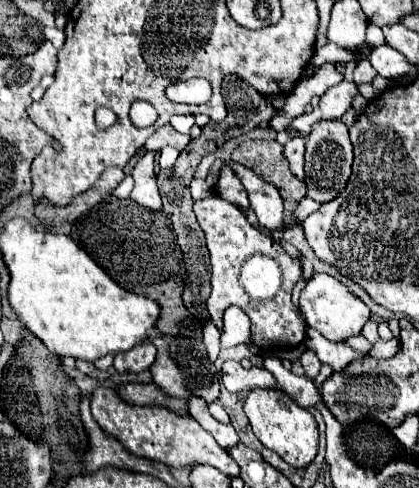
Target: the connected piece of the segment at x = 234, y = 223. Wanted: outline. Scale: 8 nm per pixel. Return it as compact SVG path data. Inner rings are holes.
M211 195L195 201L193 211L211 253L211 297L207 301L207 309L217 329L223 329L223 311L237 305L251 319L251 339L257 347L277 351L299 345L305 339L307 329L291 299L295 283L303 277L299 259L285 253L283 247L267 233L255 229L245 215L223 197Z

